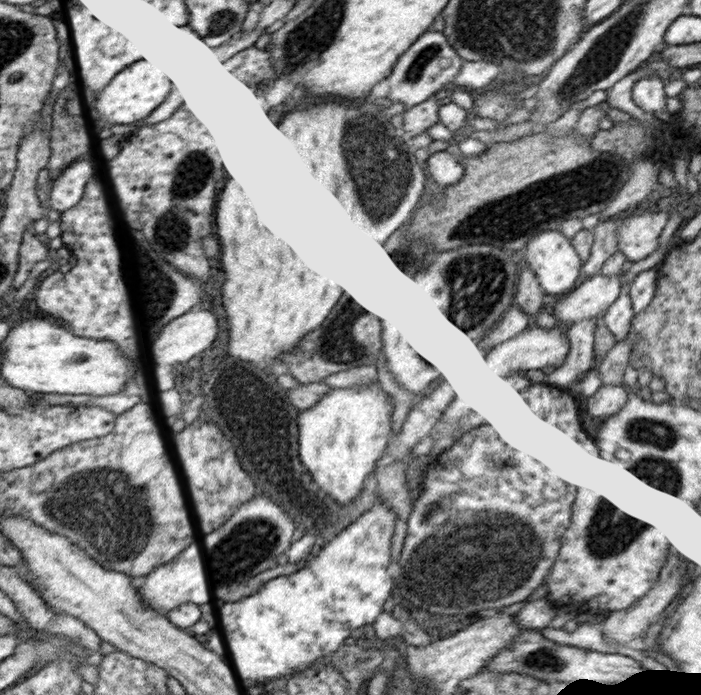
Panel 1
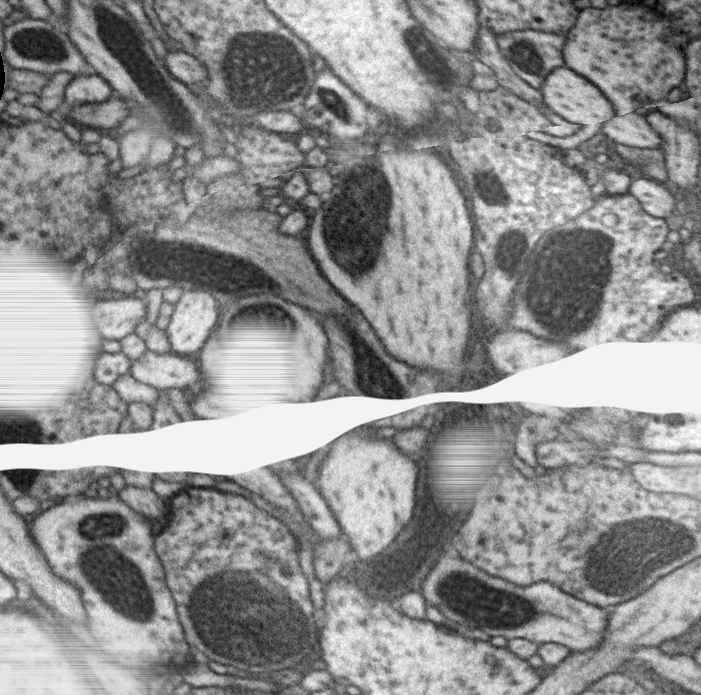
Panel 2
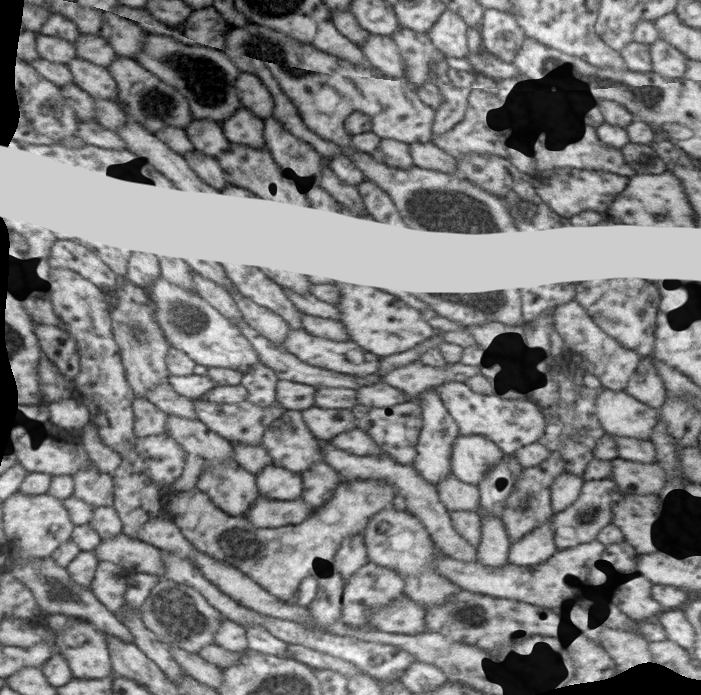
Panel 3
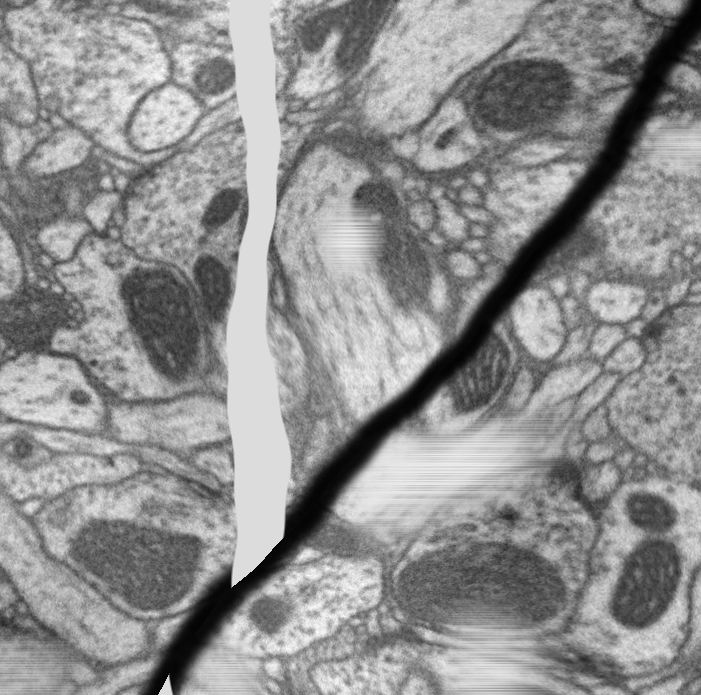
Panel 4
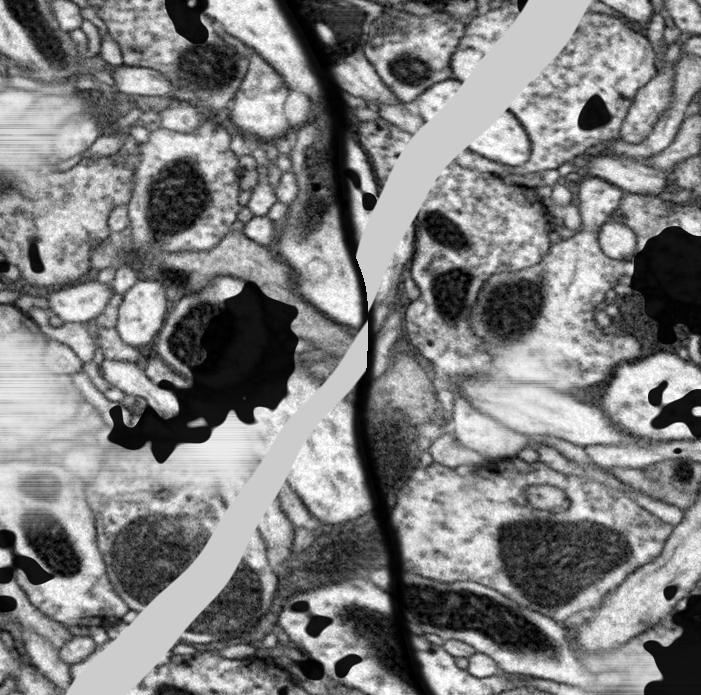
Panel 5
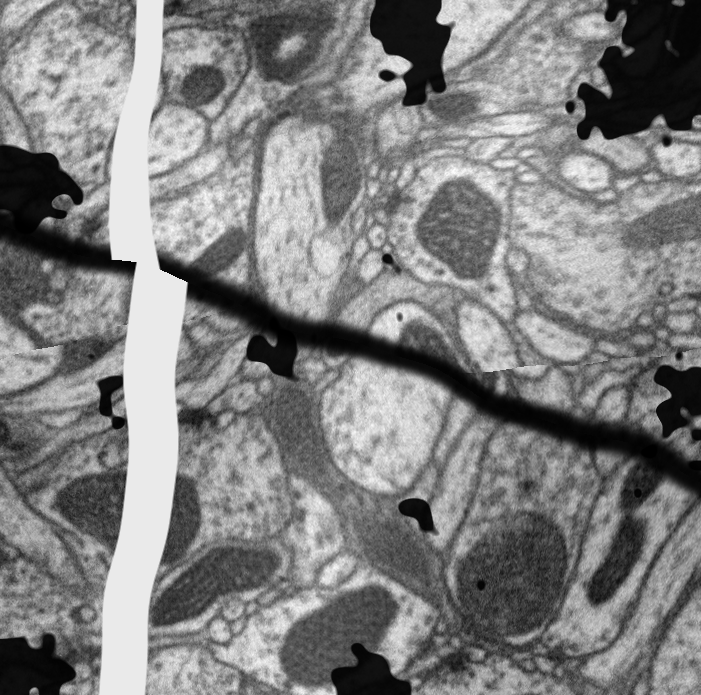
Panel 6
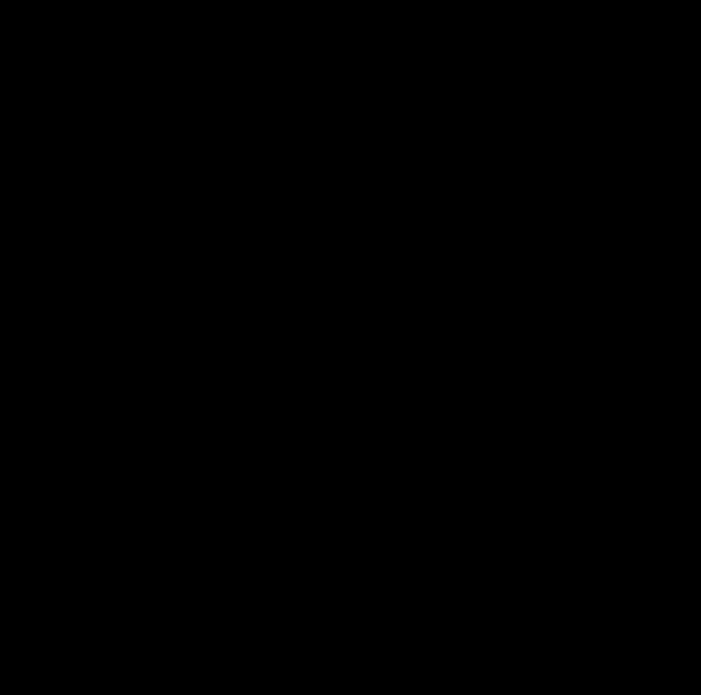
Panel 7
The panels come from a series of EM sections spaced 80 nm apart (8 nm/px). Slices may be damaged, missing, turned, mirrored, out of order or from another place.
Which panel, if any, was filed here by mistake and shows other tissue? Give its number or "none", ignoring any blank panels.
3

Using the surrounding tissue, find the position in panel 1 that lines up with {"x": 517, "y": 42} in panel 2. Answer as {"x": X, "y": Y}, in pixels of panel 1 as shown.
{"x": 231, "y": 4}

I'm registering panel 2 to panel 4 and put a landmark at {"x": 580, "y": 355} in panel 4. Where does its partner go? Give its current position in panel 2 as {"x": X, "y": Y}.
{"x": 156, "y": 357}

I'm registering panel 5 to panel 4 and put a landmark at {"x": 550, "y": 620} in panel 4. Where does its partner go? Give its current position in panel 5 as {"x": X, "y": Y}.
{"x": 119, "y": 584}

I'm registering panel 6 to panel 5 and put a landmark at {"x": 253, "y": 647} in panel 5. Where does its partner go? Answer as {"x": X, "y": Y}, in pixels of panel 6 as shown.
{"x": 464, "y": 647}

